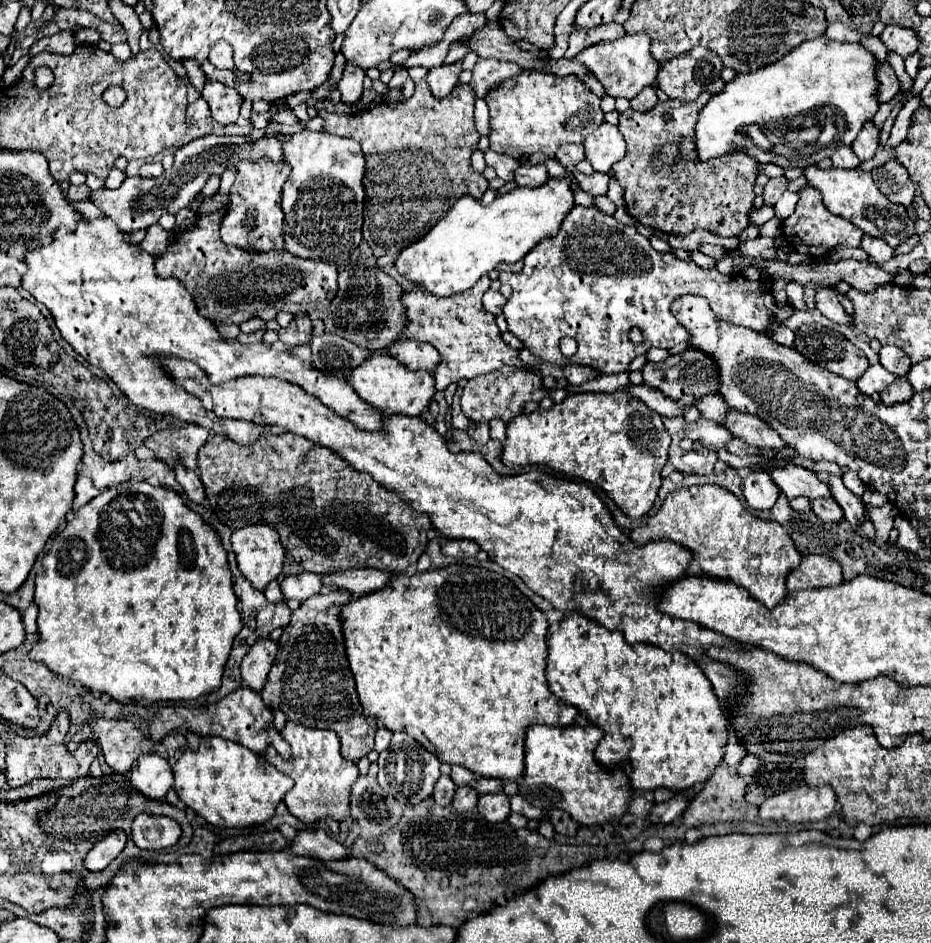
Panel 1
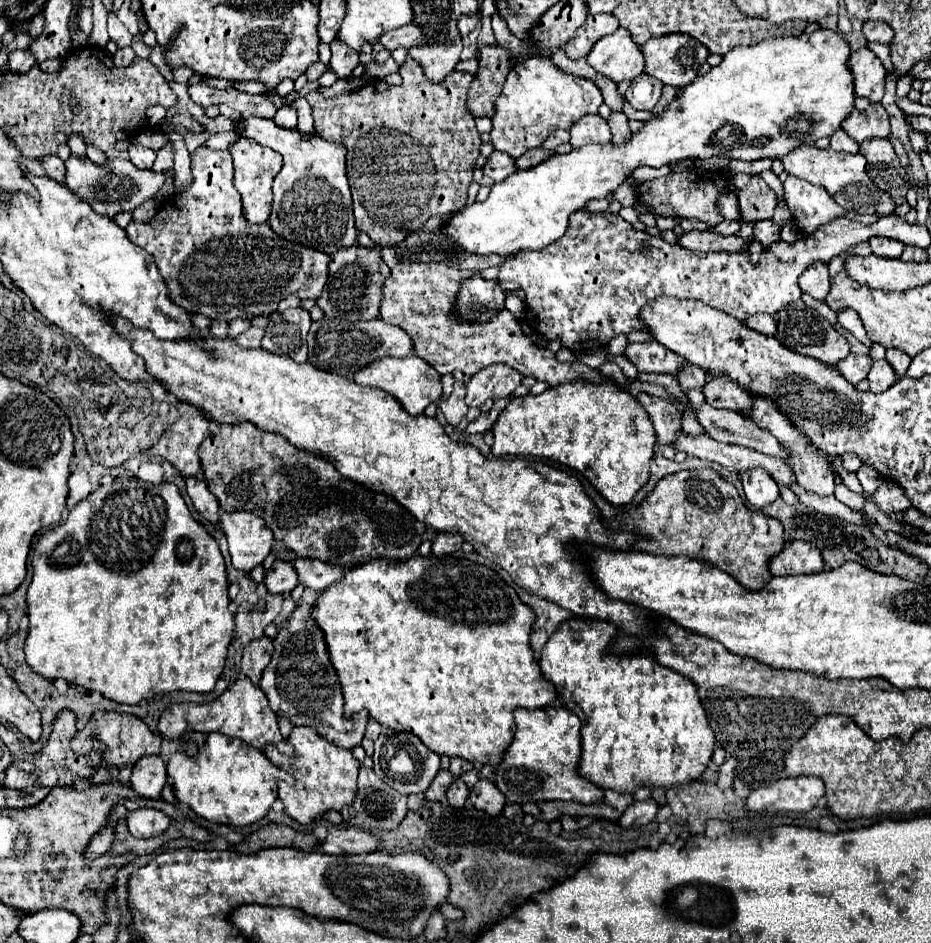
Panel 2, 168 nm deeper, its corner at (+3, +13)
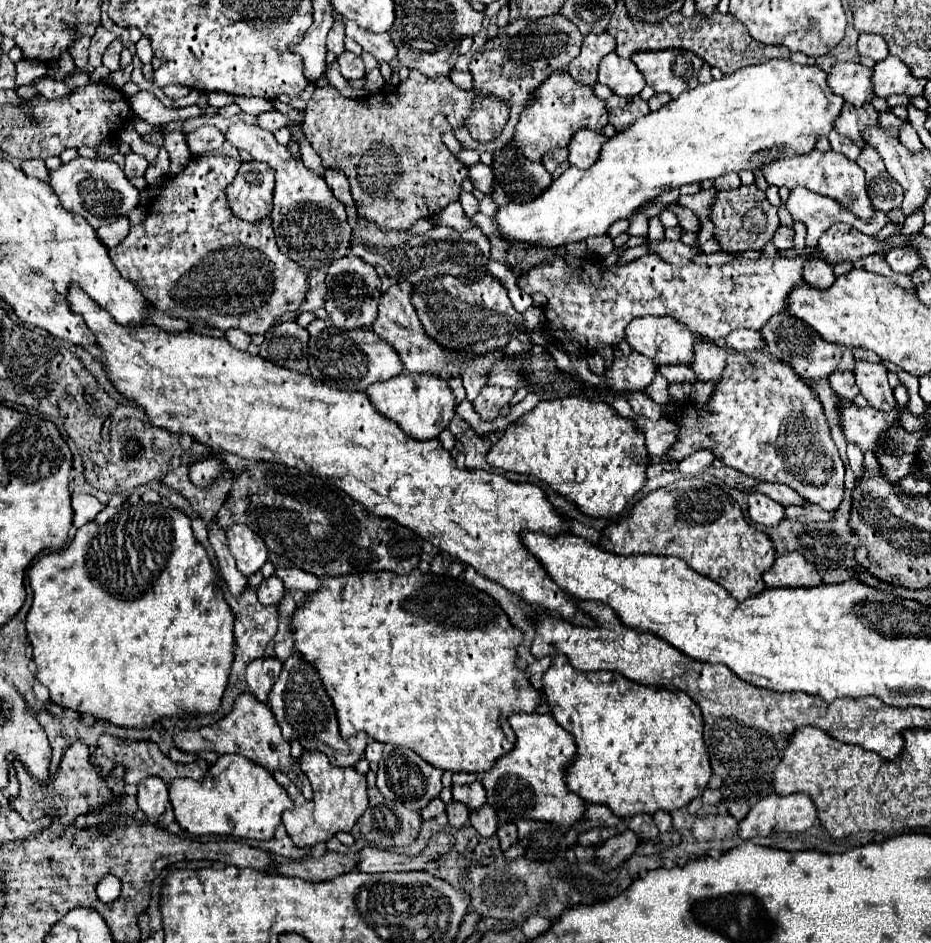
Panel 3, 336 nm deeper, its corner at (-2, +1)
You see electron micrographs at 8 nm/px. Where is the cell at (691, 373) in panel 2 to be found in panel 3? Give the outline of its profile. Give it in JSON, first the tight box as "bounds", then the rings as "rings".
{"bounds":[657,365,695,383],"rings":[[[661,365],[657,369],[669,383],[695,383],[695,373],[687,365]]]}

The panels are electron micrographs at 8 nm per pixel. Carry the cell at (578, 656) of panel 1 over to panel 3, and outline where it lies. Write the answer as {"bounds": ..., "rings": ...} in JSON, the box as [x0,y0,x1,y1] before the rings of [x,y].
{"bounds":[543,655,711,819],"rings":[[[555,655],[553,665],[543,675],[543,695],[553,719],[573,735],[577,753],[567,767],[565,783],[585,803],[609,807],[617,817],[627,819],[637,813],[655,815],[657,811],[675,811],[689,805],[707,789],[711,777],[709,755],[703,745],[703,717],[697,703],[679,689],[637,685],[609,671],[581,673],[571,667],[565,655]]]}

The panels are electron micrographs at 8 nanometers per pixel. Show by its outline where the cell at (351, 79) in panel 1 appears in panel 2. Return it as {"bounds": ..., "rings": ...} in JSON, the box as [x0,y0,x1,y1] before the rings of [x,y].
{"bounds":[330,41,358,79],"rings":[[[332,41],[332,59],[330,59],[330,69],[336,73],[338,79],[348,79],[352,71],[358,67],[358,53],[354,49],[348,49],[342,41]]]}

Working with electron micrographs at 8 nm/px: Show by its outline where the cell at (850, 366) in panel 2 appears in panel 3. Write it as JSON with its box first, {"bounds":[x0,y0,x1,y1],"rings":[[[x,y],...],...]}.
{"bounds":[829,371,859,401],"rings":[[[835,371],[835,373],[831,373],[829,375],[829,385],[843,401],[853,401],[855,395],[859,395],[859,389],[855,385],[855,377],[853,377],[851,371]]]}

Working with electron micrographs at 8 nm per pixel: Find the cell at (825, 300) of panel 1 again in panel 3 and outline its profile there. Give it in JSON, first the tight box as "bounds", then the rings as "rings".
{"bounds":[803,259,835,289],"rings":[[[807,259],[803,265],[803,279],[813,287],[829,289],[835,281],[833,267],[829,267],[829,263],[821,259]]]}

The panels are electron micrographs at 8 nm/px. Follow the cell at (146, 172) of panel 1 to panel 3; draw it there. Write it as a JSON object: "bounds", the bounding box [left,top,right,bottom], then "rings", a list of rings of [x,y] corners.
{"bounds":[125,153,147,179],"rings":[[[127,153],[125,155],[125,175],[131,179],[131,177],[143,177],[145,169],[147,169],[147,159],[137,155],[137,153]]]}

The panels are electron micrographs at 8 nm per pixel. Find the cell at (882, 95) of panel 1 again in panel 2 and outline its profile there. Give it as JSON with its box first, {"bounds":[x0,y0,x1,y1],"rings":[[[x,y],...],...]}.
{"bounds":[848,47,888,101],"rings":[[[862,47],[852,53],[848,65],[854,73],[856,95],[866,97],[870,101],[882,101],[888,75],[882,61],[868,47]]]}

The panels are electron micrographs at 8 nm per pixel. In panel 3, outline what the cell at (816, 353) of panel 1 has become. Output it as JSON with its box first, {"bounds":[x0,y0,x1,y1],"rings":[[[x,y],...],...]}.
{"bounds":[761,311,841,381],"rings":[[[785,311],[769,319],[769,323],[761,329],[761,337],[765,337],[765,347],[769,349],[769,353],[777,359],[785,359],[785,363],[789,363],[803,379],[811,379],[811,381],[827,379],[841,361],[839,345],[823,341],[809,325],[787,315]]]}

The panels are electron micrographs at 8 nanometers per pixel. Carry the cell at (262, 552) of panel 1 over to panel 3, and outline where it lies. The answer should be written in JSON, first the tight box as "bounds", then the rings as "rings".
{"bounds":[227,525,267,577],"rings":[[[233,525],[227,531],[229,551],[237,561],[237,569],[249,577],[267,561],[267,545],[247,525]]]}

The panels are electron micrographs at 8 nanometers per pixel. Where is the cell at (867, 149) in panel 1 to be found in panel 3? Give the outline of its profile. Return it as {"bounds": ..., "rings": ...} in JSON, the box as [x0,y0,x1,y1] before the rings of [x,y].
{"bounds":[833,103,877,149],"rings":[[[845,103],[833,125],[841,135],[847,135],[863,149],[865,141],[861,139],[861,131],[869,125],[875,125],[875,123],[877,123],[877,111],[871,103],[865,103],[863,107],[855,107],[855,105]]]}

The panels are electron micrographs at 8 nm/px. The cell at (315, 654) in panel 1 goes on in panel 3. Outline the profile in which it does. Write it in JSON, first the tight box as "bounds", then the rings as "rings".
{"bounds":[269,653,367,767],"rings":[[[293,653],[285,663],[279,679],[275,681],[271,693],[269,693],[269,707],[277,719],[277,723],[283,729],[285,741],[299,741],[305,751],[321,751],[329,757],[331,765],[335,767],[353,767],[367,747],[367,735],[365,739],[357,739],[357,745],[351,745],[351,741],[343,739],[339,735],[337,727],[337,715],[333,709],[333,703],[329,695],[325,693],[319,675],[311,665],[307,665],[297,653]]]}

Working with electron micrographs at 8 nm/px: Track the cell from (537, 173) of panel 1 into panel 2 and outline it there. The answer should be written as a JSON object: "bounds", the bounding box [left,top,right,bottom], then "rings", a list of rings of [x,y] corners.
{"bounds":[484,151,516,181],"rings":[[[494,151],[490,157],[488,157],[488,163],[484,165],[484,175],[492,177],[494,181],[502,181],[506,177],[510,177],[516,169],[516,159],[514,157],[508,157],[506,153],[500,153],[500,151]]]}

